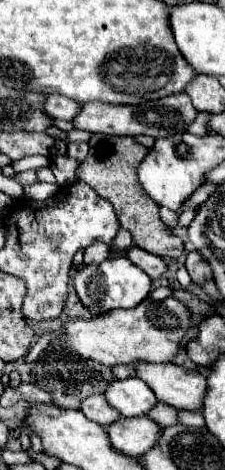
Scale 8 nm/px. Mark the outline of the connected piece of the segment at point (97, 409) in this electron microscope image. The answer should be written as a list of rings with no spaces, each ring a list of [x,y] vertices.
[[[95,394],[87,400],[83,400],[81,412],[87,418],[91,418],[91,420],[103,424],[103,426],[109,426],[109,424],[113,424],[121,418],[121,414],[117,414],[117,410],[113,410],[113,406],[109,406],[109,402],[105,402],[103,394]]]

